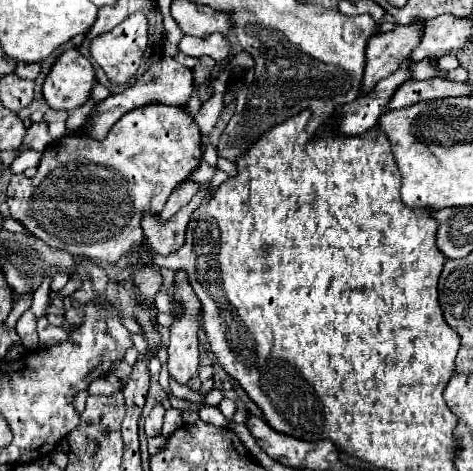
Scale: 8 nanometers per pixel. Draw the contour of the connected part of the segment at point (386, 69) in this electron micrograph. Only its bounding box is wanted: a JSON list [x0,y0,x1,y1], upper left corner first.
[362,20,424,92]

